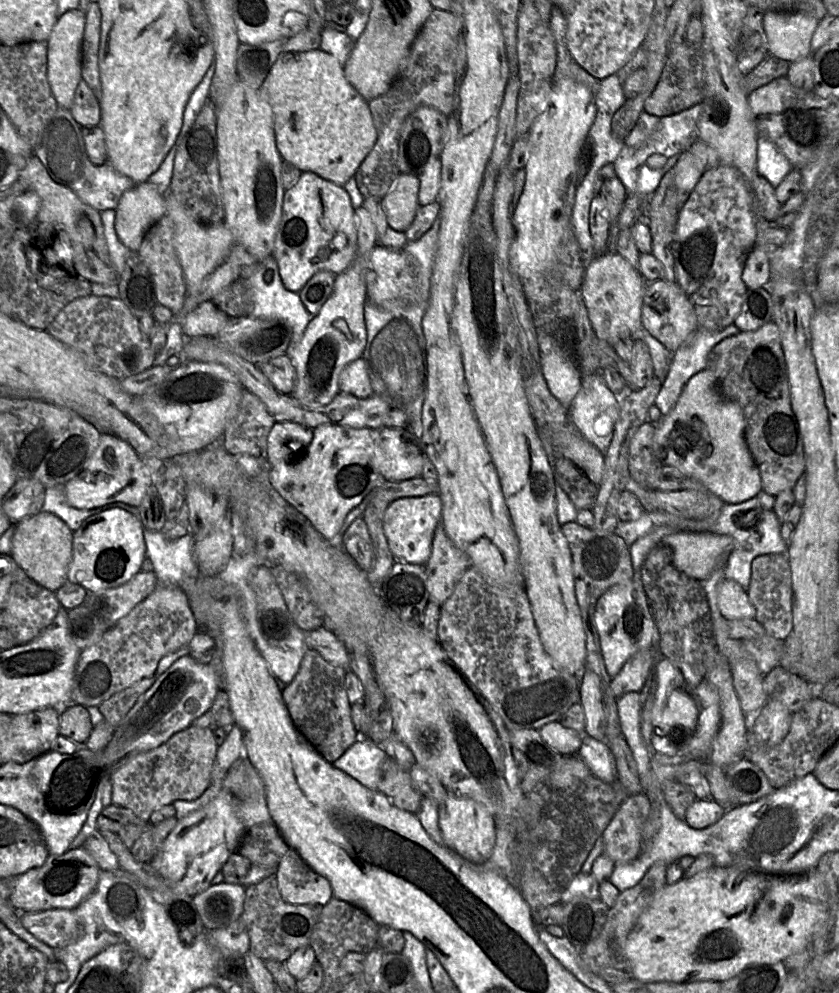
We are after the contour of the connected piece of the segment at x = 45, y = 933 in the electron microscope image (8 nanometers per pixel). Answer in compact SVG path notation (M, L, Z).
M74 909L21 913L20 920L34 937L54 949L74 943L83 934L83 926Z

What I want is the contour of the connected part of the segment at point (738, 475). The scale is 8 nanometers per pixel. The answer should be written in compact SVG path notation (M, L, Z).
M708 368L687 381L674 407L655 424L653 452L662 466L675 467L685 477L696 479L725 504L747 501L757 496L762 489L758 467L744 438L743 411L738 403L720 393L717 378Z

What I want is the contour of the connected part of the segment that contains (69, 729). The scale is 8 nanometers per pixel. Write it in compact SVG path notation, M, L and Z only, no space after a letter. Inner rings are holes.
M70 704L60 710L59 733L70 740L84 744L93 730L87 707Z

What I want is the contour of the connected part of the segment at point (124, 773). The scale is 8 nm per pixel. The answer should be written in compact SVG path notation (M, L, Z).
M191 725L175 733L163 744L138 754L111 774L112 805L129 809L140 819L149 821L154 811L172 804L175 800L196 800L210 784L217 749L218 746L211 728L199 728Z

